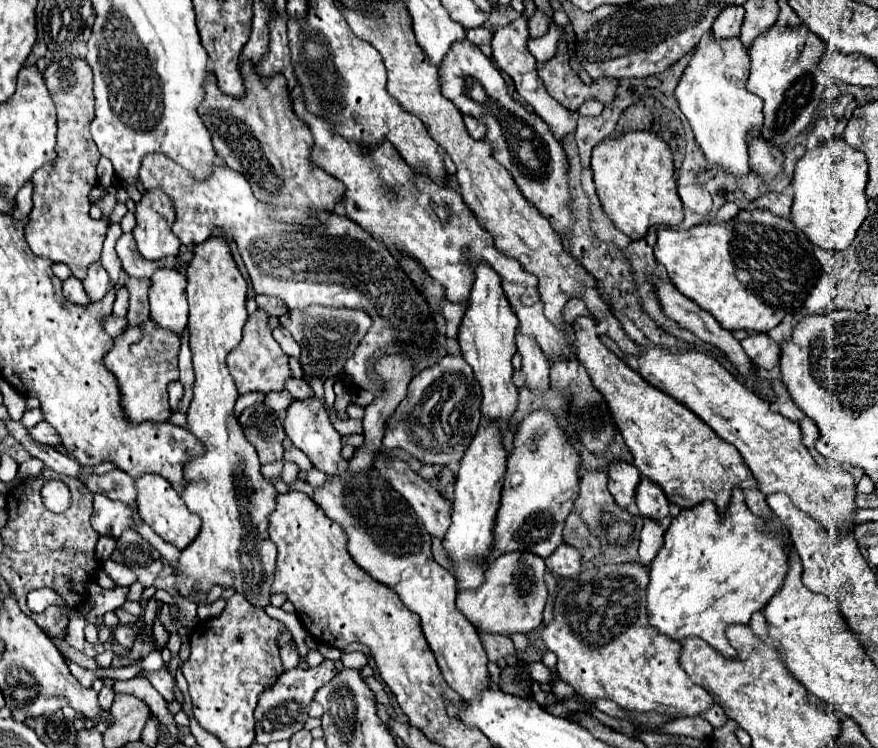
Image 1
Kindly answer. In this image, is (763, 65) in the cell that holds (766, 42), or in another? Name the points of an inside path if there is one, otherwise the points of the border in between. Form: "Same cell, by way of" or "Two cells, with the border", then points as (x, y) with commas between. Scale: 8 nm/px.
Same cell, by way of (766, 64)

